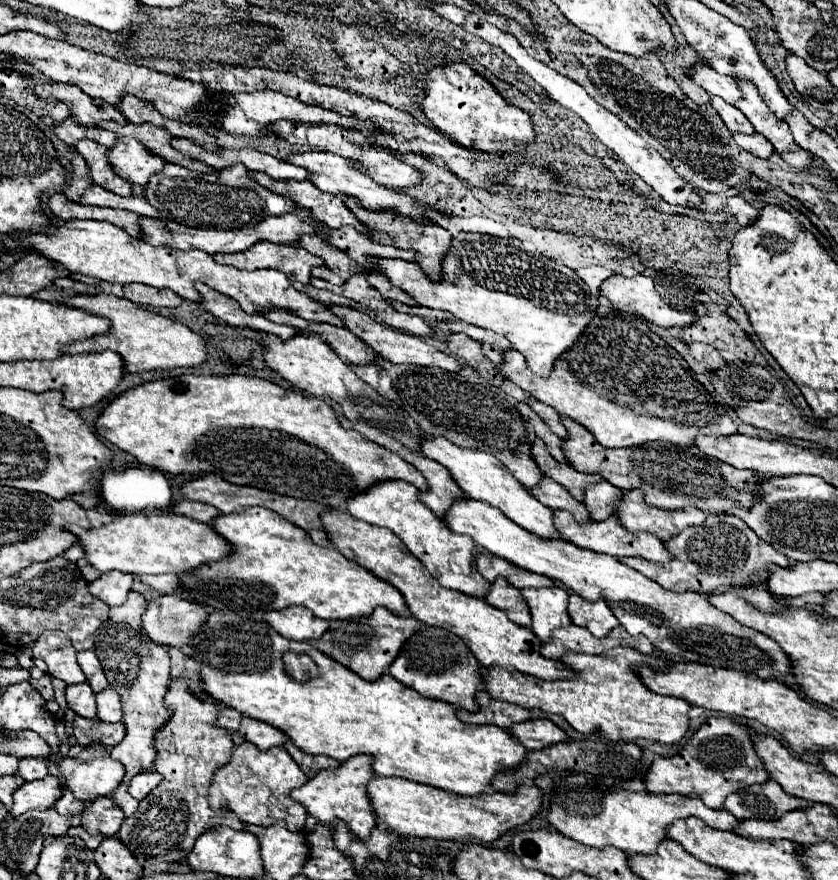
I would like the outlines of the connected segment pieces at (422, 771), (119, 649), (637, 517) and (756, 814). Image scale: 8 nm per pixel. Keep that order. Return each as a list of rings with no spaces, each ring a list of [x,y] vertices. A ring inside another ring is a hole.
[[[210,611],[206,625],[192,639],[192,657],[200,661],[200,673],[204,689],[218,701],[238,709],[240,713],[270,723],[282,729],[302,751],[310,755],[328,755],[336,761],[346,761],[354,755],[372,755],[372,769],[380,777],[402,777],[416,783],[426,783],[458,795],[482,795],[492,791],[494,775],[520,767],[526,761],[528,751],[522,743],[502,727],[476,727],[462,723],[456,709],[446,701],[436,701],[418,695],[418,691],[394,681],[388,673],[376,681],[364,681],[338,661],[326,657],[308,643],[290,641],[278,635],[266,621],[252,613],[222,613]],[[284,653],[306,653],[318,665],[320,675],[308,681],[296,681],[286,671]]]
[[[130,591],[128,599],[120,607],[110,607],[110,617],[98,627],[94,637],[96,655],[104,667],[110,687],[122,697],[126,737],[110,749],[110,755],[126,767],[124,781],[114,793],[116,805],[120,805],[126,817],[132,817],[138,811],[138,801],[128,793],[128,783],[134,775],[148,771],[156,759],[154,749],[154,729],[158,729],[168,717],[170,709],[164,703],[166,689],[170,685],[170,655],[168,649],[150,641],[148,633],[142,627],[142,613],[146,611],[146,599],[138,591]]]
[[[626,491],[618,509],[620,523],[632,531],[652,533],[662,541],[672,539],[680,531],[692,525],[702,525],[706,521],[706,513],[700,509],[684,509],[684,511],[664,511],[644,503],[642,491]]]
[[[766,781],[766,785],[742,789],[730,795],[724,803],[724,809],[728,809],[738,819],[766,819],[766,821],[780,819],[784,813],[804,807],[808,807],[804,799],[788,795],[776,781]]]

